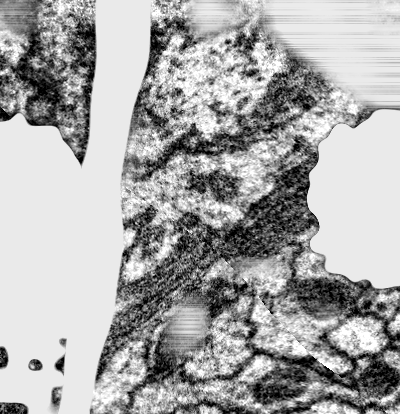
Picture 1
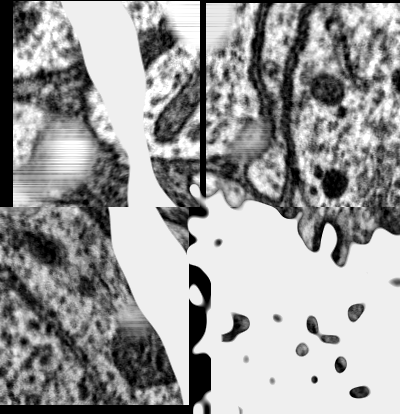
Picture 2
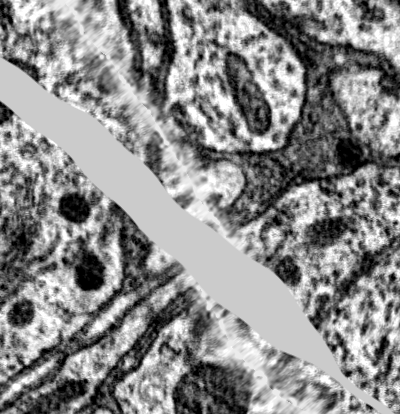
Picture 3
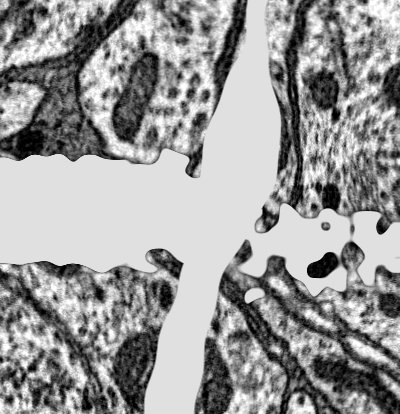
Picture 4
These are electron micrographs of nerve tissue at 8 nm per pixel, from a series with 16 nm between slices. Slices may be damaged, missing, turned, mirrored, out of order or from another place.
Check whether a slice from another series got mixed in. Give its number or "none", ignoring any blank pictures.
1

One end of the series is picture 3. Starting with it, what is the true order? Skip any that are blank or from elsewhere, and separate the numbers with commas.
3, 2, 4

